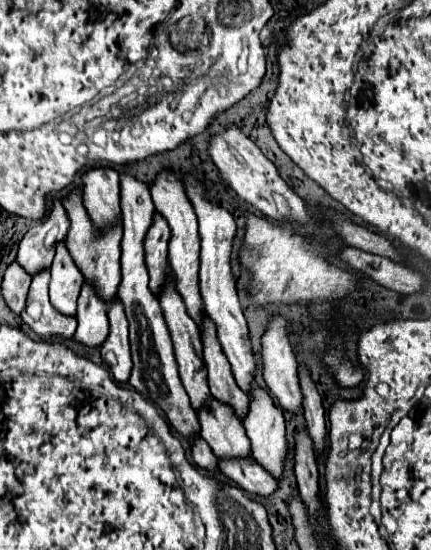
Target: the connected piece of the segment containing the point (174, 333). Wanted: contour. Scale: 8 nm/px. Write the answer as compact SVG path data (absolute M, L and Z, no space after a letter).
M170 276L170 282L166 282L166 294L162 294L162 298L160 298L160 306L162 306L164 318L166 318L166 324L170 328L172 342L174 342L174 354L176 354L176 362L178 362L182 384L184 384L188 396L190 396L192 408L196 412L200 412L208 404L208 400L212 398L210 388L208 388L208 378L206 378L206 364L204 364L204 358L202 358L200 330L198 330L198 326L194 326L194 320L186 314L186 308L184 308L184 302L182 302L180 294L174 290L172 276Z

